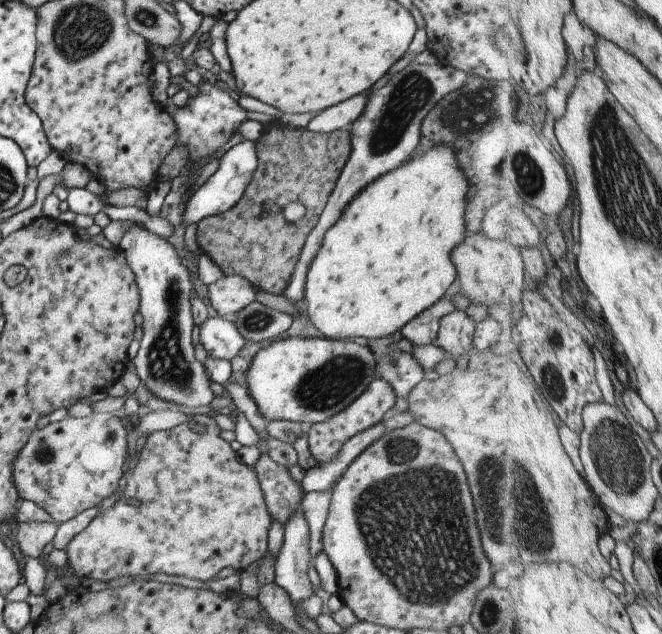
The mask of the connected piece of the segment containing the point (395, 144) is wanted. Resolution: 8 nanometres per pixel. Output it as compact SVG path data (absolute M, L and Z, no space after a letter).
M411 62L403 70L392 74L385 86L375 87L375 92L367 98L365 112L348 128L350 146L343 168L336 179L336 185L328 196L323 212L319 215L315 228L305 237L301 254L297 258L297 264L295 264L289 282L282 292L282 295L291 302L291 308L293 308L291 317L301 314L297 308L299 308L299 302L303 301L306 272L319 248L319 244L321 244L321 240L323 240L323 234L327 232L327 228L339 218L341 210L359 194L359 190L365 188L365 184L371 180L377 180L379 176L387 174L387 171L397 168L399 164L403 164L409 158L409 154L417 146L419 126L421 126L421 120L425 118L425 114L443 96L447 96L454 90L459 90L465 82L467 82L467 74L451 65L438 62L430 66Z

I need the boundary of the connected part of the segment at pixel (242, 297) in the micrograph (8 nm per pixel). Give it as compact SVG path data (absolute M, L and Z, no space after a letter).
M224 274L207 285L206 297L212 308L222 317L229 318L254 301L257 290L248 280L234 274Z

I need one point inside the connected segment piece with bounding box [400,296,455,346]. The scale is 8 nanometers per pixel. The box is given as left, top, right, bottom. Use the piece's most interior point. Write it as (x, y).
(421, 331)

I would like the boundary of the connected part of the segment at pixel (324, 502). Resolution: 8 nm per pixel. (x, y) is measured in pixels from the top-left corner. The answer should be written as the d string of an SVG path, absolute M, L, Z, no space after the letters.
M339 474L335 478L335 482L325 490L325 492L309 491L304 493L300 502L301 512L305 516L305 522L307 522L307 530L309 530L309 542L307 544L307 552L309 552L309 570L307 570L308 580L313 587L313 591L316 588L321 587L318 574L313 568L313 558L322 551L321 545L321 531L323 523L327 520L327 510L329 510L329 504L331 504L331 490L335 488L337 480L341 478L342 474Z

